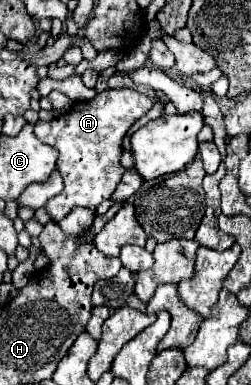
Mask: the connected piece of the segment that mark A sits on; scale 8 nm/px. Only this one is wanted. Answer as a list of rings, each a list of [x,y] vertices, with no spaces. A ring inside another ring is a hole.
[[[108,88],[94,100],[76,102],[76,106],[60,118],[34,124],[34,134],[42,142],[58,148],[60,152],[56,160],[56,170],[64,178],[64,190],[62,194],[50,198],[44,206],[54,222],[60,222],[76,206],[84,206],[94,212],[98,204],[102,204],[114,194],[114,188],[120,184],[122,174],[126,172],[120,164],[122,138],[126,136],[128,128],[152,108],[152,104],[154,102],[148,96],[136,90]]]

